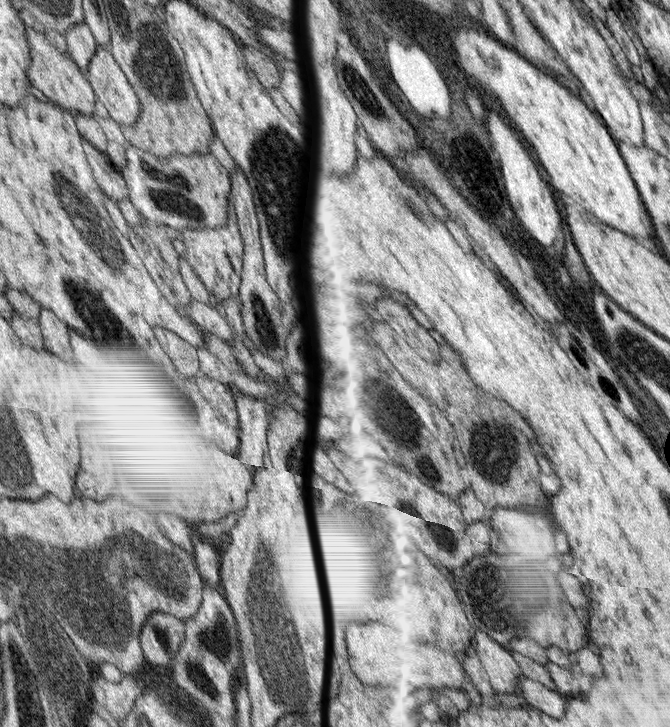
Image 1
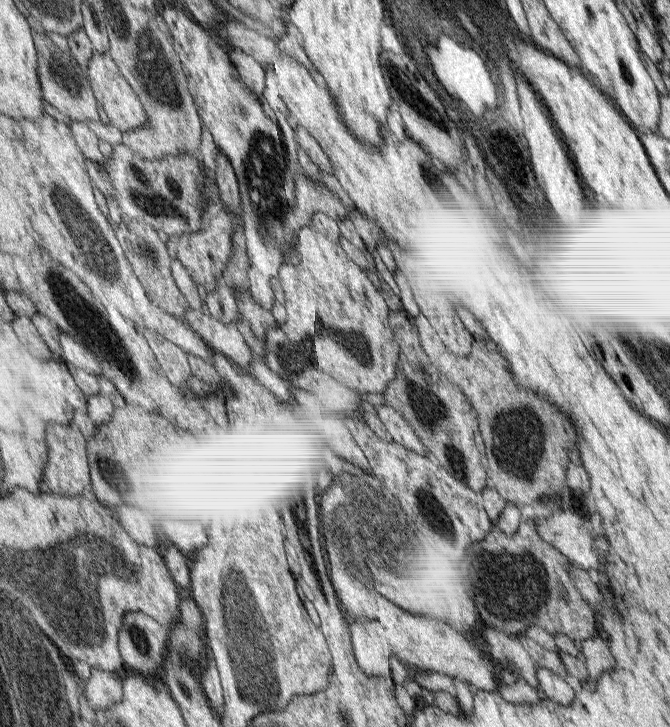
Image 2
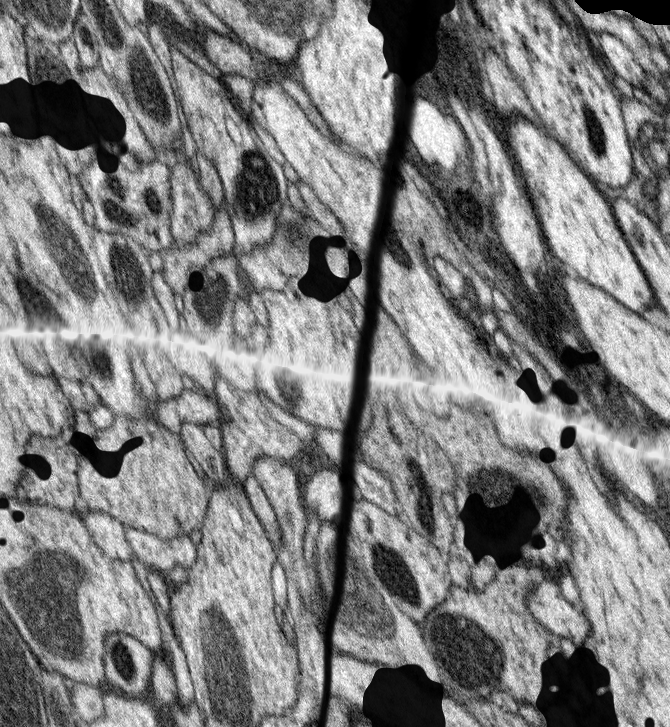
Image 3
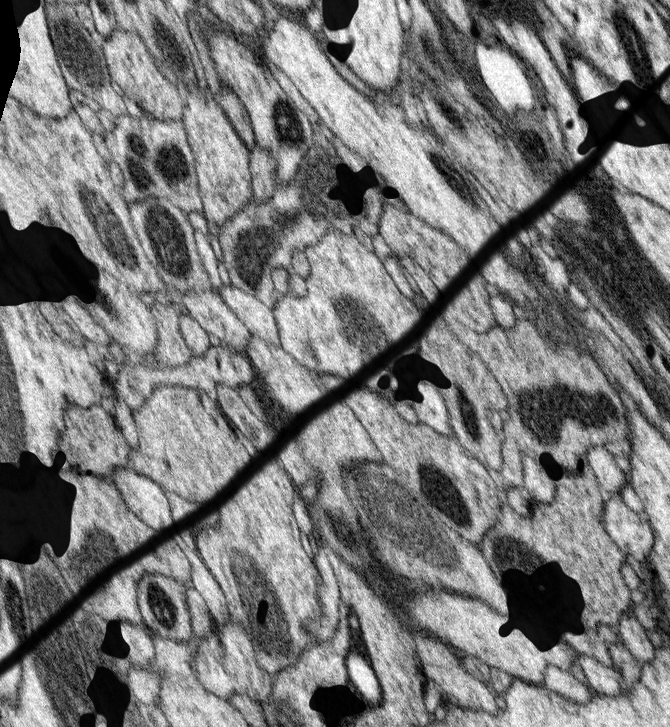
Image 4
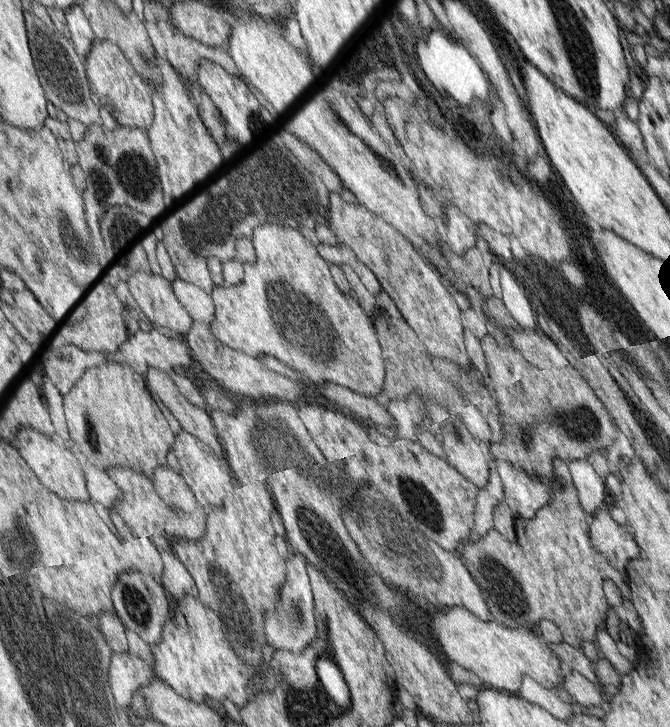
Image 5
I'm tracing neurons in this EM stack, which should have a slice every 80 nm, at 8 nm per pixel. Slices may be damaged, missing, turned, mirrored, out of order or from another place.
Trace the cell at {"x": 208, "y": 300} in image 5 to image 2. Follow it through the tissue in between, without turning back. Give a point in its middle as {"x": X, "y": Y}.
{"x": 220, "y": 336}

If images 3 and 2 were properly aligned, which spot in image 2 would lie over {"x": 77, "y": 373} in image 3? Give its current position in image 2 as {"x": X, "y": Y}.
{"x": 83, "y": 354}

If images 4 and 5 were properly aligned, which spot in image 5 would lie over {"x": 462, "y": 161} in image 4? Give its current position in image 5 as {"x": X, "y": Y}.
{"x": 405, "y": 155}

